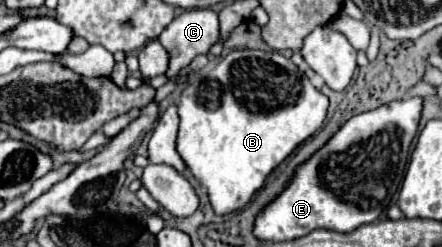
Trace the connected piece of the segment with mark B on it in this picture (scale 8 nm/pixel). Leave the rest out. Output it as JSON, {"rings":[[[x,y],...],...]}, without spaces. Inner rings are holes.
{"rings":[[[237,49],[223,57],[211,71],[191,79],[187,89],[181,93],[177,107],[181,117],[177,151],[193,177],[207,187],[213,211],[217,215],[229,215],[249,205],[253,195],[265,185],[269,173],[279,167],[305,139],[323,127],[329,99],[319,93],[305,73],[301,73],[295,63],[281,53]]]}

